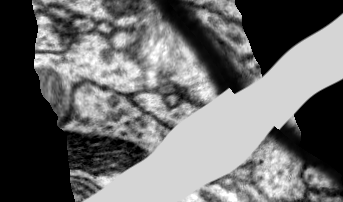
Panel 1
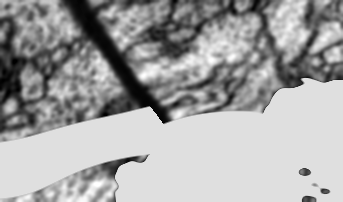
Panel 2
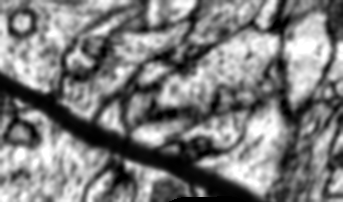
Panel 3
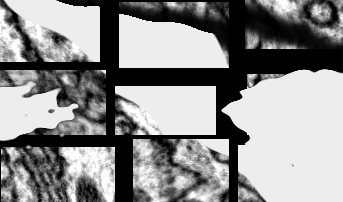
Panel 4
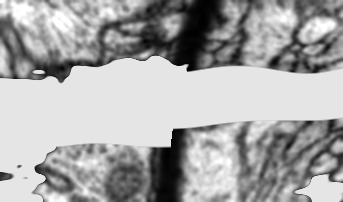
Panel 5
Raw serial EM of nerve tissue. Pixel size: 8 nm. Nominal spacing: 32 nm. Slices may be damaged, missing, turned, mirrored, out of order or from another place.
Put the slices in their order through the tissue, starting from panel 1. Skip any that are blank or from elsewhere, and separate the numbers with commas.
1, 2, 3, 4, 5

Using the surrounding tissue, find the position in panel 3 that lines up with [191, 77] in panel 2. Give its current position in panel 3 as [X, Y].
[199, 106]

